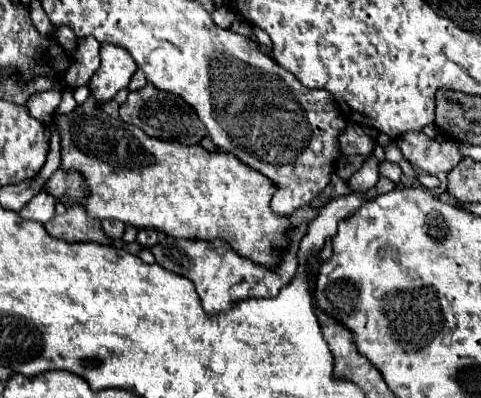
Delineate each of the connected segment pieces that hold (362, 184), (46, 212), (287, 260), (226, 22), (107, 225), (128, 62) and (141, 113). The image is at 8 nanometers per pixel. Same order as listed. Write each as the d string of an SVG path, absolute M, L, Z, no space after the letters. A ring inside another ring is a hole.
M372 156L370 160L364 162L364 166L352 176L348 178L348 186L350 190L368 190L368 188L374 188L376 182L378 182L378 160Z
M42 186L40 192L20 210L22 218L36 220L42 224L50 222L54 214L56 214L56 198L52 198L52 194L48 194L46 186Z
M301 224L292 232L292 242L276 268L260 266L260 264L240 256L224 240L216 240L216 246L214 246L212 242L206 242L206 240L186 240L186 238L166 236L160 244L156 244L152 248L152 254L156 256L156 262L162 268L188 278L194 284L194 288L202 300L204 312L216 314L216 312L228 310L234 302L240 302L240 300L274 298L288 282L292 282L292 278L298 270L298 256L296 256L298 244L304 238L306 230L306 224Z
M218 6L218 8L212 12L212 20L216 22L216 26L230 28L230 24L232 24L232 20L234 20L234 14L228 12L224 6Z
M102 220L102 228L104 228L104 232L112 238L112 240L118 240L118 238L122 238L122 234L124 234L124 222L116 222L116 220Z
M102 44L100 68L88 80L88 90L96 102L110 102L122 88L128 86L136 64L130 54L120 46Z
M146 84L144 88L128 94L126 102L120 106L120 120L140 126L152 138L176 140L176 142L184 142L184 144L200 144L200 140L208 134L206 126L200 122L196 110L192 110L192 106L188 106L176 94L156 90L152 84Z

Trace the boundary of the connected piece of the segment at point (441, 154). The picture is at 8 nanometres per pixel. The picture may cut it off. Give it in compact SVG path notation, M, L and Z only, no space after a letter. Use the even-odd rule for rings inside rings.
M408 132L396 140L397 146L406 160L428 172L450 172L460 160L460 148L454 140L434 140L424 132Z

